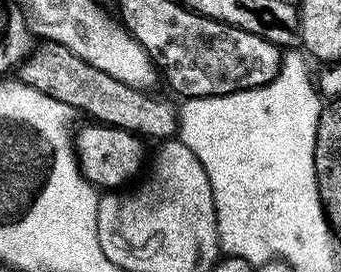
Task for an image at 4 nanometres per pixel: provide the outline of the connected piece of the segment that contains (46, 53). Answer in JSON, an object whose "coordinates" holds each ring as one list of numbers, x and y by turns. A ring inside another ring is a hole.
{"coordinates":[[43,41,35,45,29,56,17,66,16,78,17,81,36,88,36,92,52,96,56,104,69,106,74,112,83,110,90,117,87,119,103,126,115,126,146,140,170,140,175,137,178,128,178,110,175,103,153,98,153,93,137,90,128,84,120,84,120,80,108,76,108,72,92,68,92,64,80,60,80,56,68,52,68,48,55,42]]}

